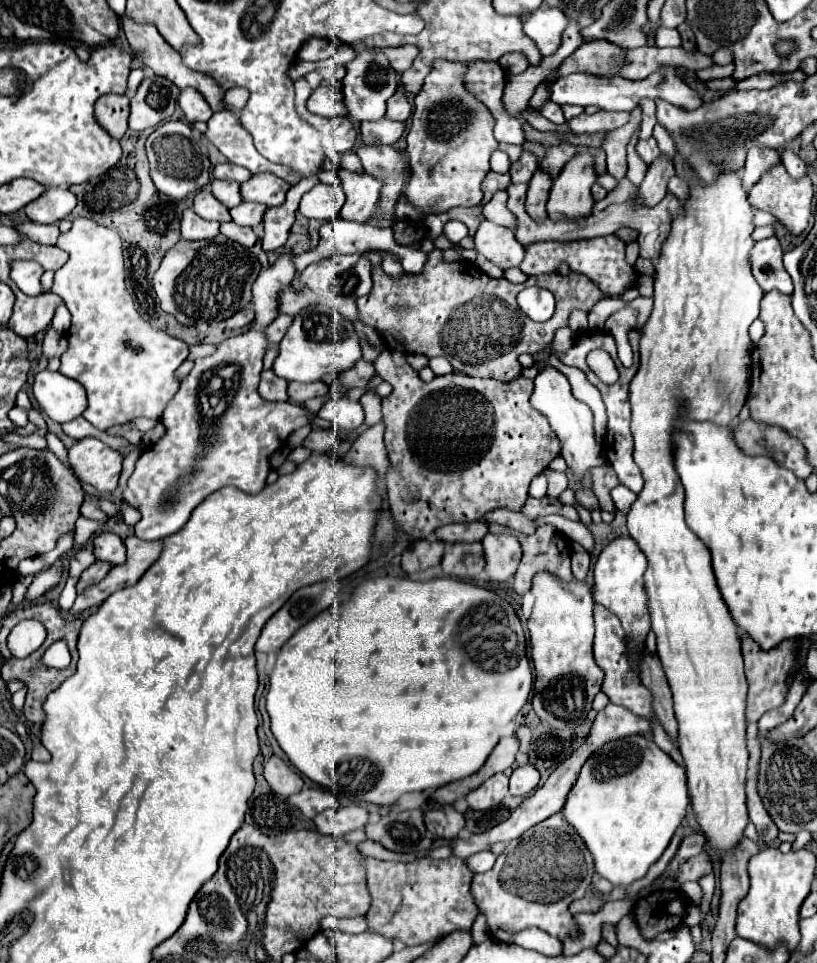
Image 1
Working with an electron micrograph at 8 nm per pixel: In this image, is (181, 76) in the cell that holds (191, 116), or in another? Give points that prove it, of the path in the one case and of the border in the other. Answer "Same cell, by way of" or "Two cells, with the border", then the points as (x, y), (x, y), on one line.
Two cells, with the border (180, 90), (187, 87), (197, 89), (205, 97), (214, 112)

